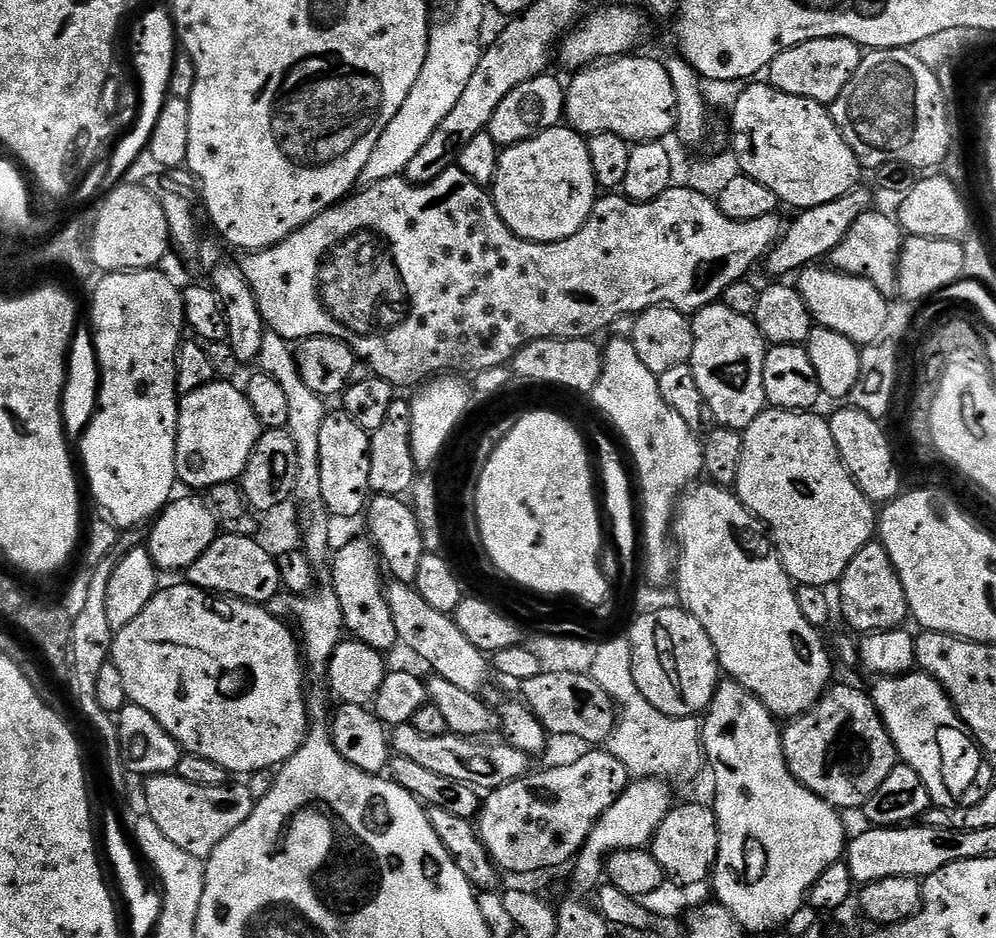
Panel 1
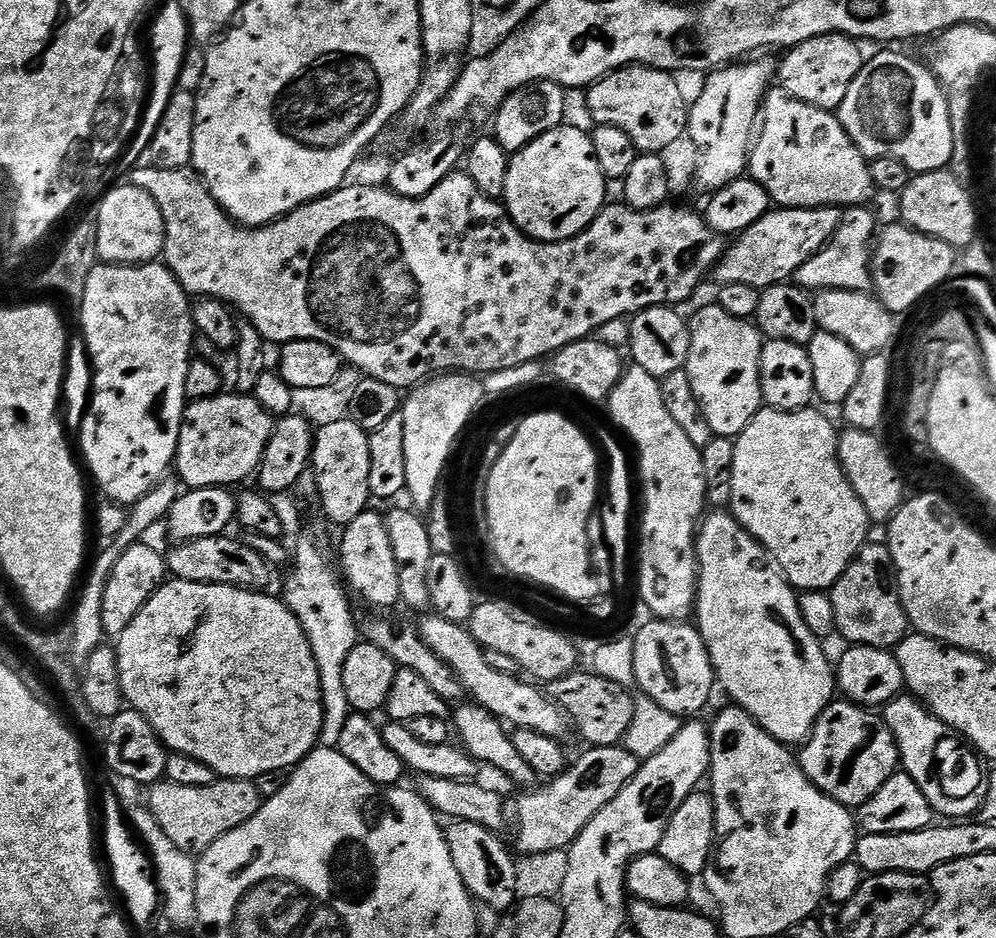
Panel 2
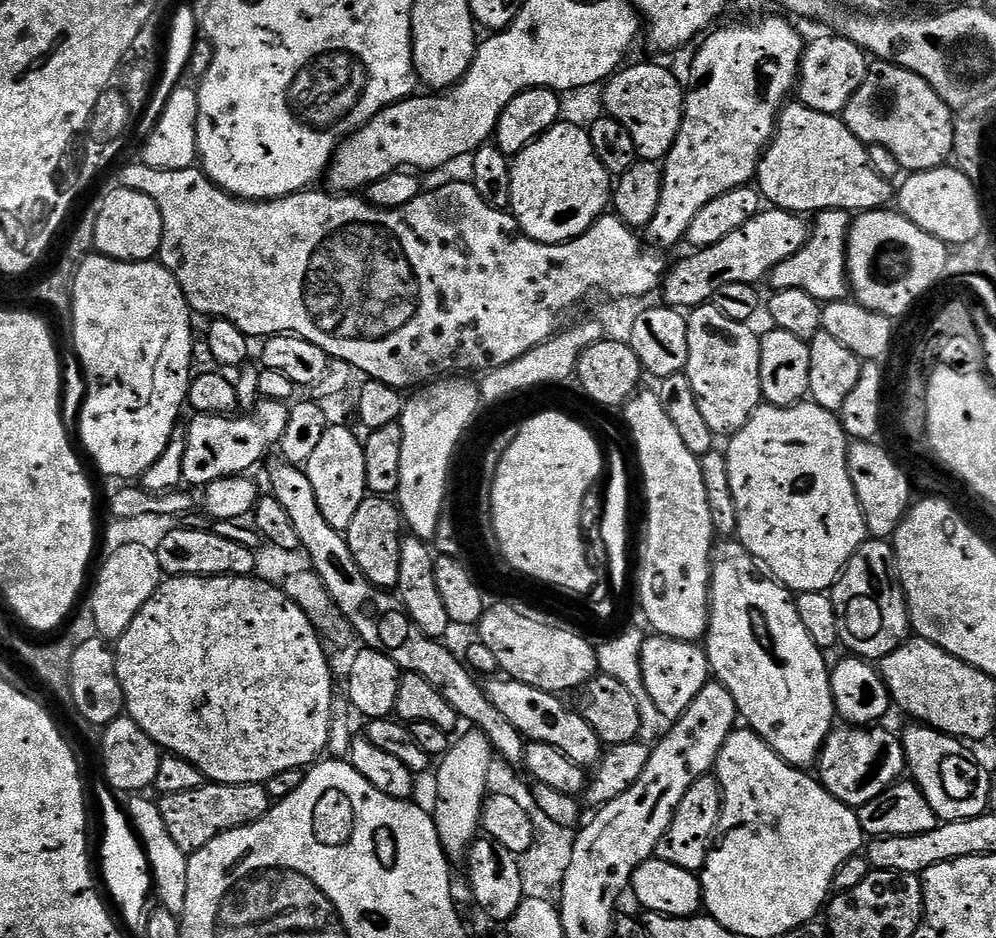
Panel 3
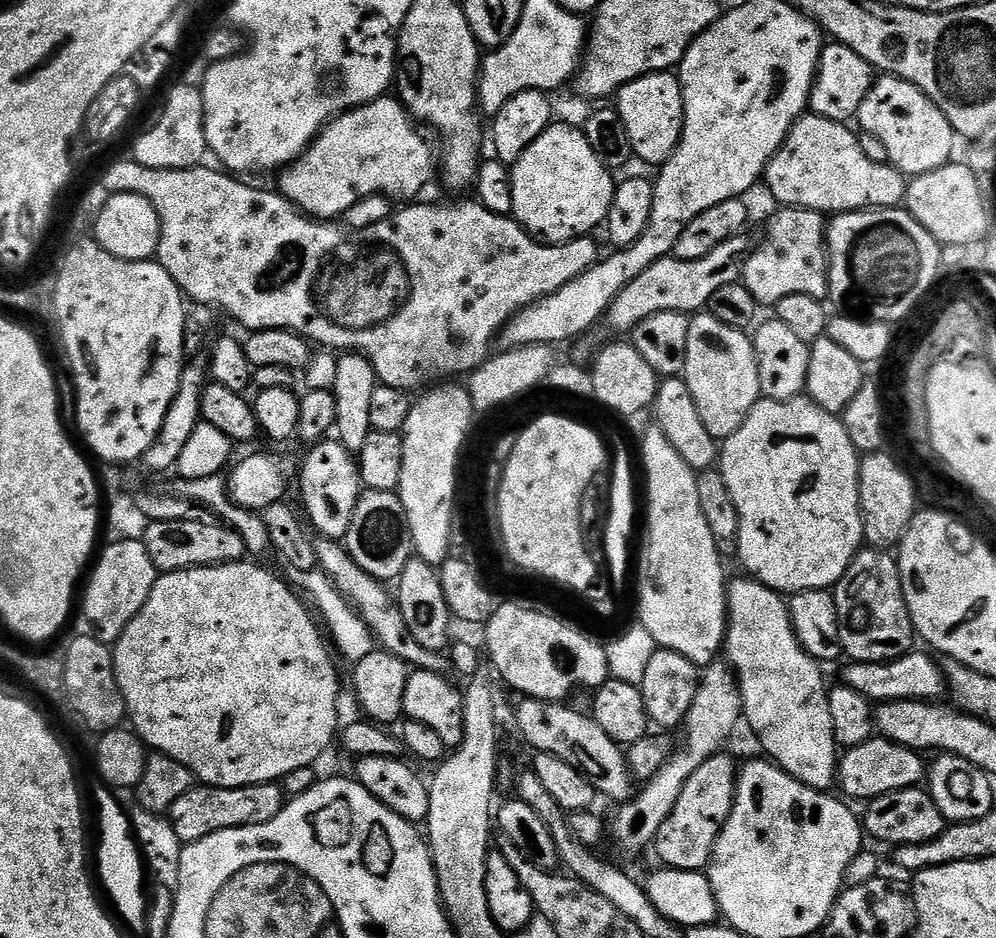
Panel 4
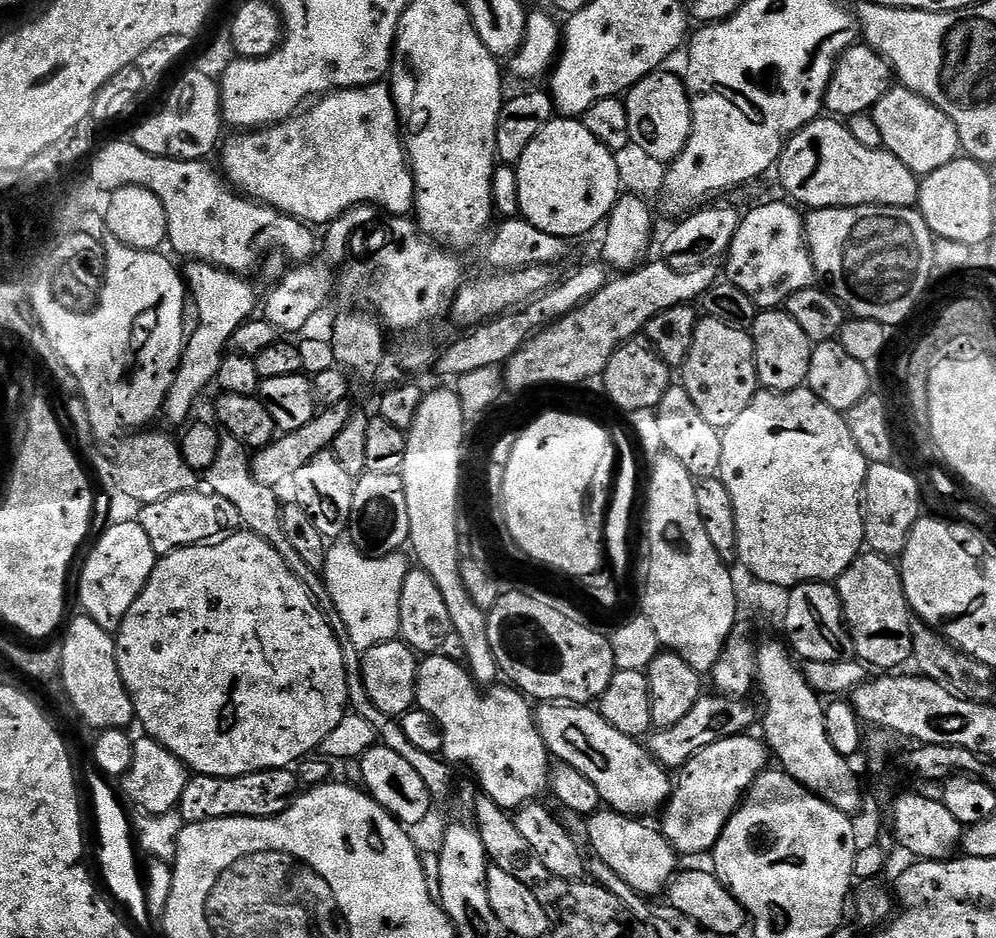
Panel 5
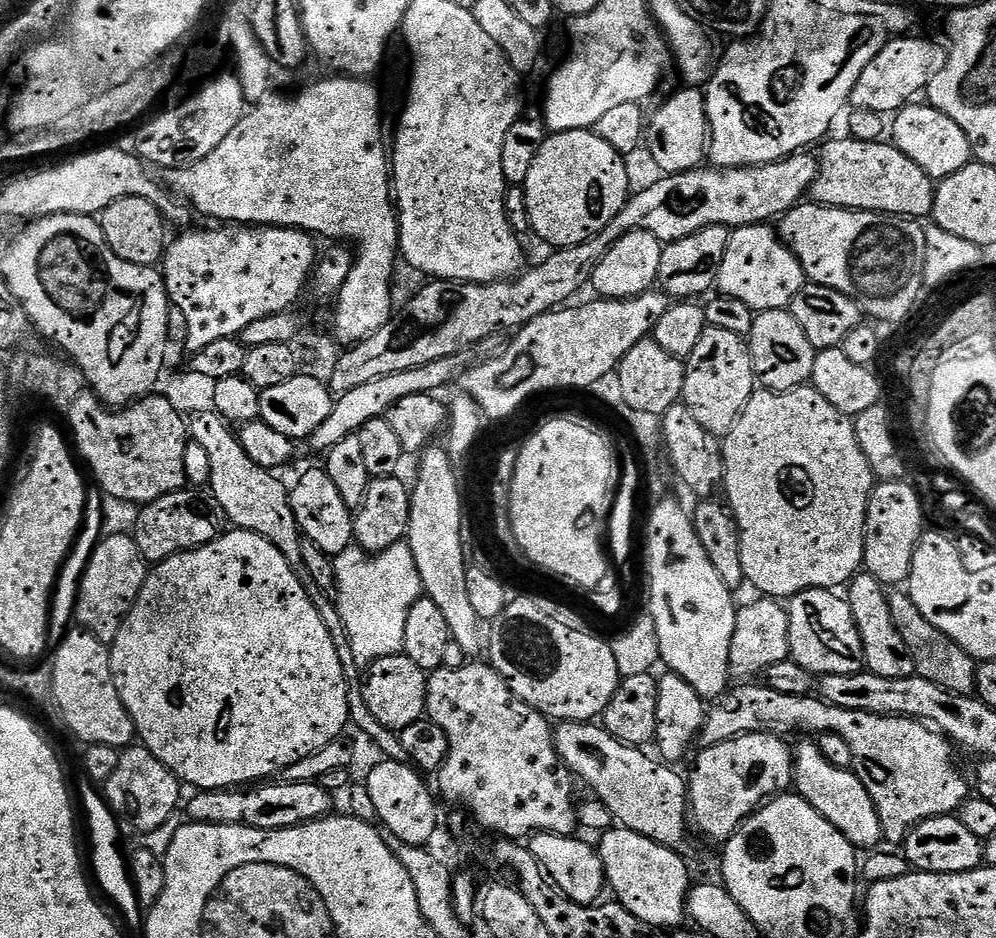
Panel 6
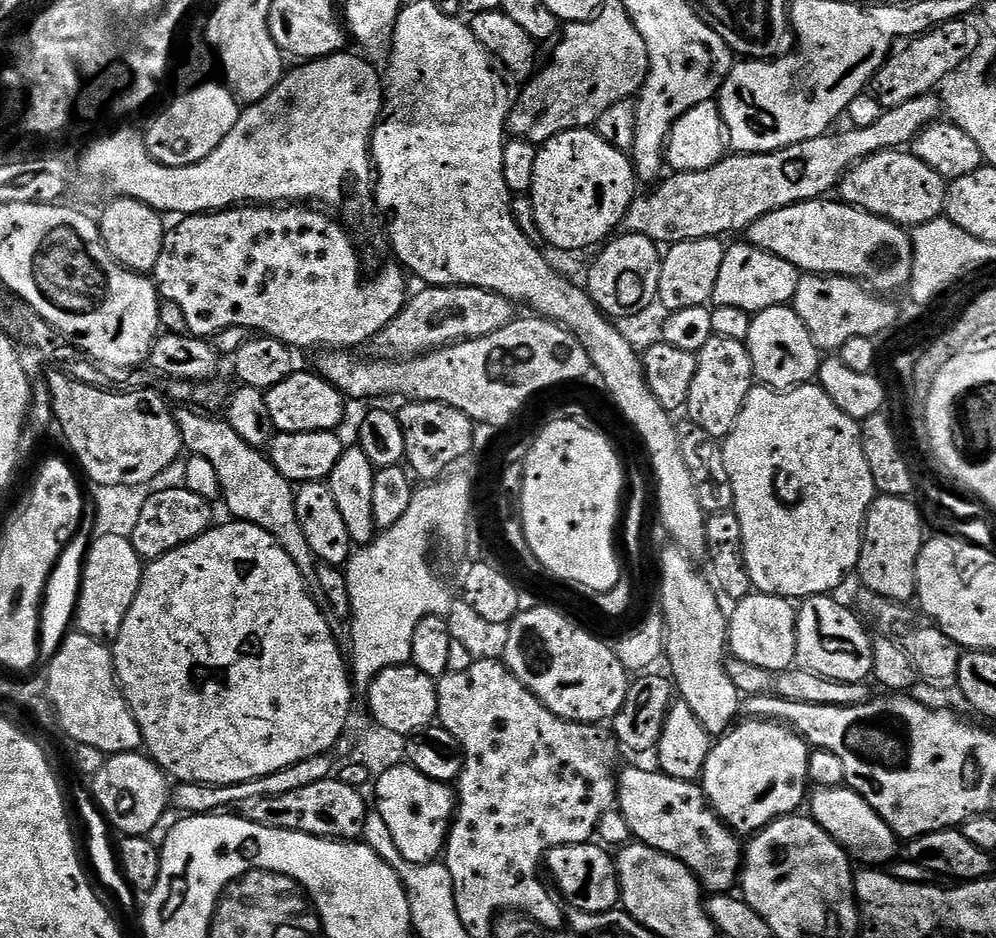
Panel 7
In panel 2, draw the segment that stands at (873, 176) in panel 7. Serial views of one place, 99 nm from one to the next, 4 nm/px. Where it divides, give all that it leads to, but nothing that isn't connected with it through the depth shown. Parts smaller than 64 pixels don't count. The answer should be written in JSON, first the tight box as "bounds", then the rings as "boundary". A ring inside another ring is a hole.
{"bounds":[747,90,874,208],"boundary":[[[779,90],[769,91],[762,105],[762,123],[750,148],[747,171],[768,192],[773,205],[782,208],[840,208],[864,206],[874,195],[869,161],[854,146],[840,125],[839,115],[827,108],[815,108]]]}

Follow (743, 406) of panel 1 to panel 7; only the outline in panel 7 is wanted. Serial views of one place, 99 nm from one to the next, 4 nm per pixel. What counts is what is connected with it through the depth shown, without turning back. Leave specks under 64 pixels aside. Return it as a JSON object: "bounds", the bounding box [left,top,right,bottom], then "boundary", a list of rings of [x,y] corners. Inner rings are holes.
{"bounds":[686,334,754,441],"boundary":[[[713,334],[710,342],[706,342],[706,346],[702,346],[702,350],[696,353],[696,361],[698,370],[694,370],[686,413],[695,427],[706,430],[706,434],[715,440],[723,441],[730,430],[734,430],[734,422],[738,422],[738,414],[742,414],[742,406],[754,387],[752,359],[747,343]]]}

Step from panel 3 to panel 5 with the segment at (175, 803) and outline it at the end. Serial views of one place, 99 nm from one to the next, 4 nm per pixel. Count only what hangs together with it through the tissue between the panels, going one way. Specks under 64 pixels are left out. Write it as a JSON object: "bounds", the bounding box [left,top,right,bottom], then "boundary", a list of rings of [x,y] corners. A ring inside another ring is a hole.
{"bounds":[178,770,293,825],"boundary":[[[277,770],[241,776],[238,780],[189,779],[178,805],[180,817],[185,825],[206,824],[210,820],[272,820],[290,807],[287,796],[293,795],[292,784],[284,776],[287,775]]]}

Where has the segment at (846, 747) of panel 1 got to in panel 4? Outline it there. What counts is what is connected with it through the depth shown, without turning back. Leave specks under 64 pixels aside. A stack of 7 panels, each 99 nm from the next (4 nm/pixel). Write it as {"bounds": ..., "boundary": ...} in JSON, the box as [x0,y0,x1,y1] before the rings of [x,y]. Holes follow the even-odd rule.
{"bounds":[838,738,926,802],"boundary":[[[873,738],[858,746],[847,749],[838,760],[838,788],[849,801],[864,800],[871,802],[882,794],[890,794],[894,790],[915,788],[925,779],[926,760],[915,748],[907,748],[895,744],[893,740]]]}

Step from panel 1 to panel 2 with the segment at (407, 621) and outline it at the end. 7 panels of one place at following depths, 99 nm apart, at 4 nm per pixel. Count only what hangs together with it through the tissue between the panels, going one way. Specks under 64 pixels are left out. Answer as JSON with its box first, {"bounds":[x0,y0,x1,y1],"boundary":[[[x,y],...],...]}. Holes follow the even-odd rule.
{"bounds":[418,614,566,737],"boundary":[[[435,614],[425,615],[421,620],[424,621],[418,624],[418,631],[424,644],[455,672],[465,693],[475,703],[490,710],[490,714],[494,714],[501,722],[513,729],[537,732],[543,736],[563,737],[566,717],[560,711],[560,705],[545,695],[541,689],[540,693],[535,683],[519,675],[498,674],[498,670],[493,670],[486,663],[485,649],[477,644],[471,631],[465,625],[446,622],[446,618]]]}

